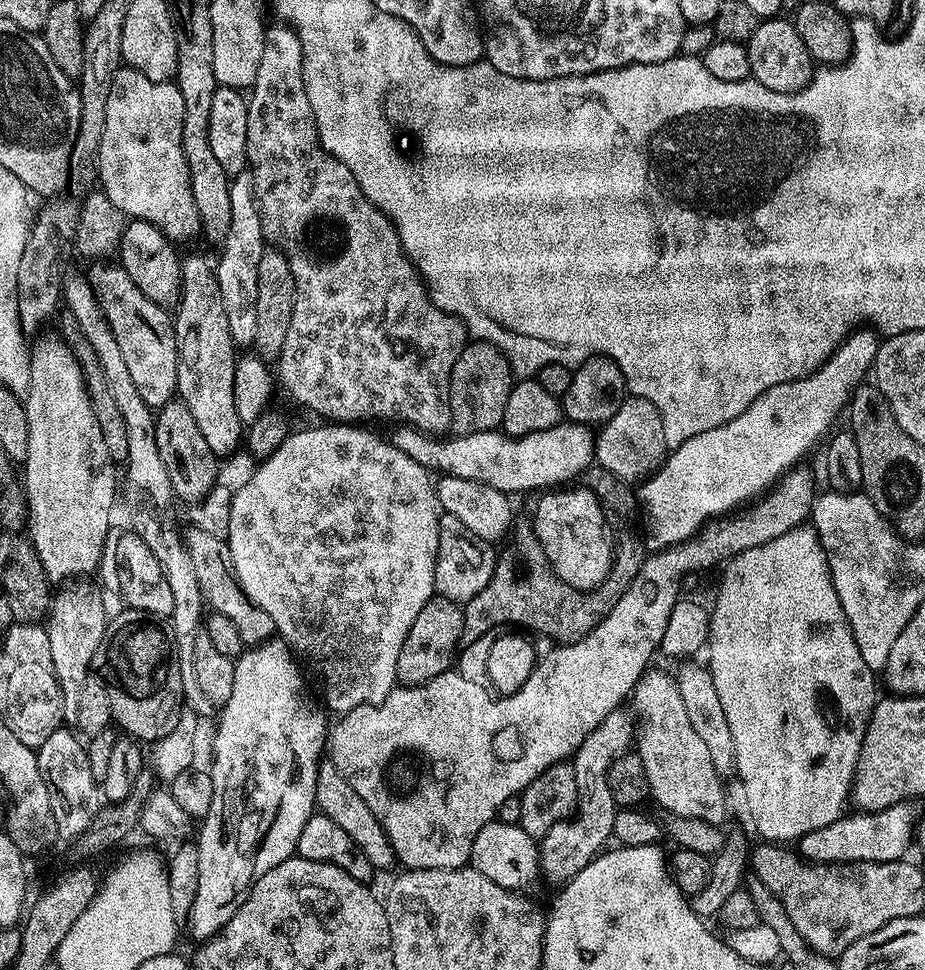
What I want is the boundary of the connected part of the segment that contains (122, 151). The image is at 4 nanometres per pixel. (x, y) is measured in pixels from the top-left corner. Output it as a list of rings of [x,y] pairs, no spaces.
[[[121,66],[117,68],[115,76],[112,78],[110,86],[110,98],[106,98],[106,127],[102,133],[102,142],[98,146],[98,154],[96,155],[96,170],[98,173],[98,184],[102,191],[106,194],[106,198],[110,198],[110,202],[114,202],[114,206],[118,206],[118,210],[122,210],[125,217],[145,220],[154,226],[158,226],[158,230],[162,230],[162,234],[173,242],[179,240],[188,240],[191,236],[199,237],[200,219],[198,218],[198,206],[194,206],[194,194],[190,192],[190,170],[186,166],[186,154],[182,150],[182,90],[178,90],[175,82],[163,80],[162,82],[154,82],[150,78],[146,78],[146,74],[142,74],[138,70]]]

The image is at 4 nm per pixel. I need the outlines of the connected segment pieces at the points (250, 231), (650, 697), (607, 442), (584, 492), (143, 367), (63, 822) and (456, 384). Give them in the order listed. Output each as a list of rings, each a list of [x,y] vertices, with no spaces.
[[[251,171],[239,172],[230,180],[230,230],[219,245],[220,261],[214,267],[218,286],[222,290],[222,306],[226,306],[226,322],[230,322],[232,342],[237,349],[248,350],[256,343],[258,334],[258,262],[266,251],[262,218],[256,205],[254,178]]]
[[[649,670],[641,676],[630,697],[640,711],[638,731],[634,736],[635,751],[640,753],[642,766],[646,766],[646,778],[650,782],[650,796],[661,804],[664,812],[679,816],[697,816],[706,822],[723,825],[728,808],[724,805],[725,781],[710,762],[710,750],[686,714],[682,706],[682,694],[678,694],[675,675]]]
[[[629,395],[622,406],[618,406],[613,418],[599,429],[594,458],[599,467],[610,470],[620,480],[632,484],[655,472],[667,452],[662,418],[654,402],[646,402],[646,398],[641,396]]]
[[[576,486],[545,491],[532,512],[530,523],[538,542],[544,547],[544,556],[558,578],[578,590],[590,592],[608,576],[614,548],[611,543],[608,545],[609,533],[606,531],[606,517],[600,499],[587,486],[572,487]]]
[[[96,262],[86,273],[88,285],[100,299],[100,309],[114,330],[118,350],[122,350],[130,378],[142,394],[142,402],[159,410],[176,396],[178,382],[178,354],[176,353],[176,326],[169,309],[158,306],[134,286],[134,278],[116,262]]]
[[[62,726],[54,734],[50,734],[50,738],[46,738],[46,742],[42,742],[40,748],[35,749],[38,770],[42,770],[42,778],[50,794],[50,810],[54,810],[56,831],[63,839],[65,836],[68,842],[74,841],[87,830],[102,807],[101,789],[98,787],[94,774],[90,774],[87,747],[82,743],[81,737],[75,731],[72,732],[67,732],[67,727]]]
[[[472,340],[465,343],[458,362],[450,378],[450,410],[452,411],[451,431],[456,434],[465,432],[491,432],[504,423],[506,398],[514,383],[510,362],[493,344],[485,340]]]

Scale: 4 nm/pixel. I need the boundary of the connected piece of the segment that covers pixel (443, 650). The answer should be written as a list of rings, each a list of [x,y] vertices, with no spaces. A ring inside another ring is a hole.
[[[436,594],[422,606],[418,618],[414,618],[414,626],[410,626],[410,634],[406,634],[406,642],[402,642],[402,650],[398,654],[398,670],[396,679],[401,685],[415,686],[425,684],[438,678],[443,672],[453,667],[452,655],[461,647],[460,635],[464,625],[464,610],[461,605],[445,596]]]

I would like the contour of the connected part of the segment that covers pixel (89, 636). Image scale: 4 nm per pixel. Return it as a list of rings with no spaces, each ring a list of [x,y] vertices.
[[[72,582],[60,593],[55,593],[52,607],[46,617],[46,627],[50,638],[50,662],[54,662],[54,674],[64,695],[64,720],[75,721],[78,710],[78,694],[84,683],[90,679],[92,659],[104,644],[106,615],[104,604],[96,593],[96,588],[88,582]]]

